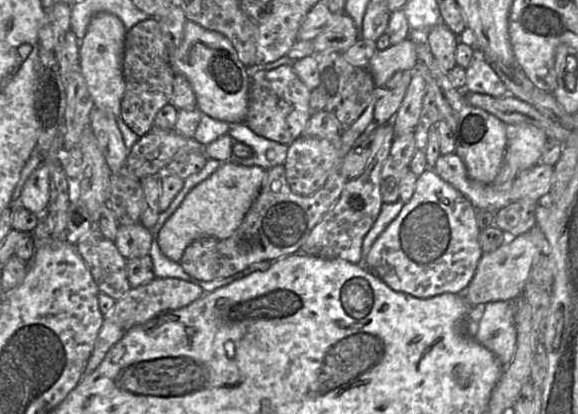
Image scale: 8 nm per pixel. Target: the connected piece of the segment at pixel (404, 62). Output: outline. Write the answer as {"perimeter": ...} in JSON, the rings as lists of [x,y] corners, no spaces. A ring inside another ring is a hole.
{"perimeter":[[[408,37],[398,44],[376,51],[369,60],[367,68],[376,87],[384,87],[397,72],[413,71],[416,61],[416,44]]]}

